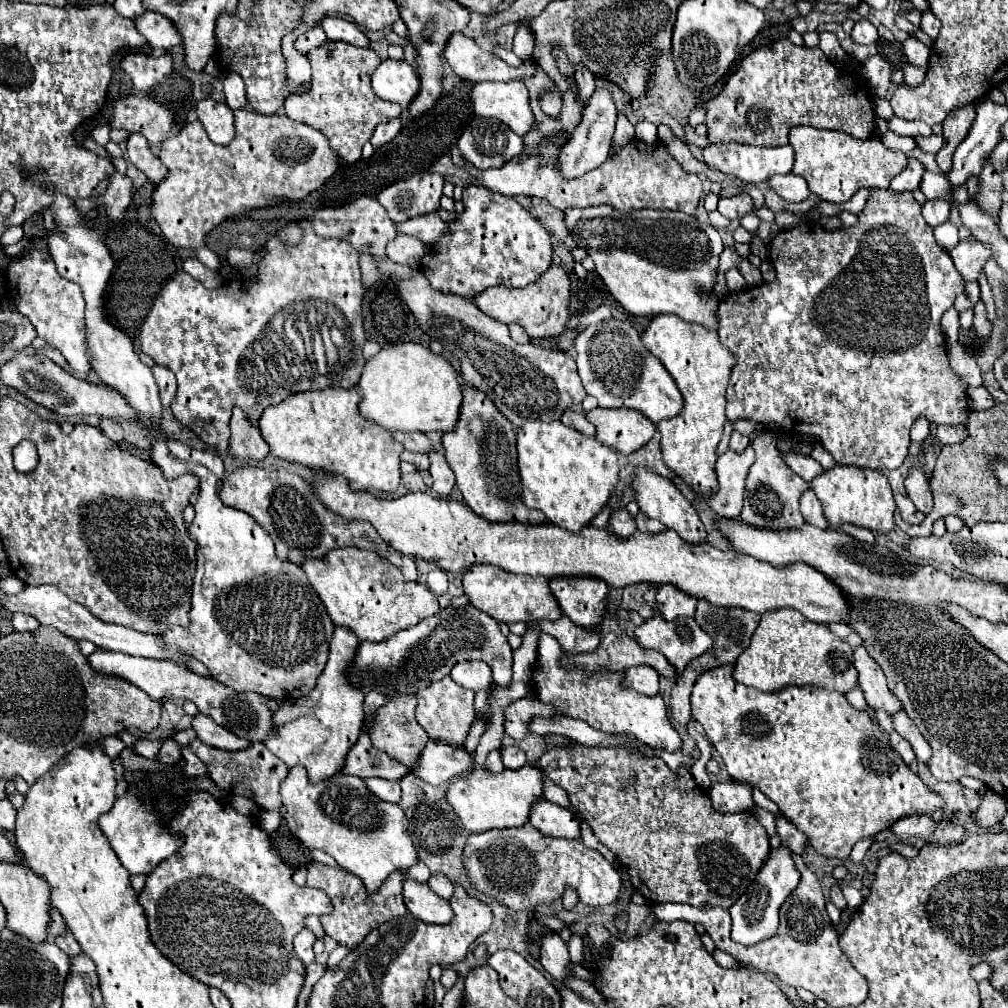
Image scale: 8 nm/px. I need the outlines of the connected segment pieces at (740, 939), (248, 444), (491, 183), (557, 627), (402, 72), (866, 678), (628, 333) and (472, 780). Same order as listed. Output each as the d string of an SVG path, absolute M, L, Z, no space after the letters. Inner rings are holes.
M788 848L772 850L770 858L758 872L748 892L742 898L738 898L734 906L728 910L732 916L730 938L734 938L734 942L744 946L752 946L756 942L772 938L778 932L778 910L784 904L784 900L790 896L790 892L798 886L798 882L800 882L800 872L796 870Z
M234 408L232 412L228 452L236 460L264 460L268 456L268 446L260 436L260 428L250 424L240 408Z
M536 64L536 72L530 78L522 80L528 86L530 92L530 108L536 116L536 126L526 134L526 150L518 158L512 158L506 166L494 172L480 172L474 170L458 152L458 148L452 148L452 160L456 166L464 168L468 174L472 174L478 184L506 194L506 196L534 196L550 202L552 206L560 210L568 208L586 208L586 206L596 206L596 204L610 204L612 208L620 212L632 212L632 210L642 210L642 208L652 208L652 210L678 210L686 212L690 216L696 214L696 208L700 204L702 196L702 182L698 174L688 174L680 168L680 164L672 158L668 148L658 140L654 144L646 144L642 140L630 140L626 146L620 146L616 152L610 154L610 158L598 166L596 170L586 172L582 178L576 180L564 180L562 174L558 174L558 154L560 148L572 138L572 132L576 124L582 118L582 104L578 102L578 86L572 84L570 90L564 94L564 106L560 112L560 118L550 118L540 110L538 98L542 88L550 88L552 80L544 76L540 66ZM564 132L566 138L554 138L554 134Z
M562 616L560 620L554 620L554 622L540 620L538 626L542 632L556 638L566 654L592 652L600 642L600 634L596 630L582 630L580 626L570 622L570 618L566 618L566 616Z
M386 58L372 74L374 94L388 102L398 102L404 112L408 110L408 104L416 96L418 88L418 76L404 60Z
M864 646L854 648L854 668L858 670L858 686L864 692L864 698L872 710L882 708L888 714L902 710L902 704L894 694L890 694L886 686L886 676L882 668L868 656Z
M610 318L586 328L574 340L574 360L586 392L594 396L602 408L634 408L654 424L674 418L684 408L676 382L662 362L646 350L640 334L628 320Z
M476 760L476 768L450 784L446 800L456 810L458 818L468 832L486 832L492 828L524 826L528 822L534 802L544 798L544 776L542 770L526 764L520 770L504 770L502 774L490 774L482 768L484 762Z

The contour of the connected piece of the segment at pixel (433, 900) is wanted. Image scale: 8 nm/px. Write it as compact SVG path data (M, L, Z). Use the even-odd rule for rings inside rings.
M404 880L404 904L410 914L426 924L450 924L454 912L448 900L440 898L428 884L418 884L414 880Z

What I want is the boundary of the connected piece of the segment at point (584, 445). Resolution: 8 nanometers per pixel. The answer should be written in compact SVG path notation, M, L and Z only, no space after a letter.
M528 420L522 428L518 428L518 468L522 478L522 498L528 508L542 510L544 516L570 532L578 532L608 504L610 496L618 484L618 454L610 446L598 442L596 438L588 438L574 428L564 426L560 420L544 422L544 420Z

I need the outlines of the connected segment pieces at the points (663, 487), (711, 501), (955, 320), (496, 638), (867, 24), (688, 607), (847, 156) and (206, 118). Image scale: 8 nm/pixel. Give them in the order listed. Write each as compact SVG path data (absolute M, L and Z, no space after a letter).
M638 468L636 472L636 478L634 478L634 488L636 488L636 502L640 506L642 512L646 512L650 518L656 518L660 520L666 528L672 528L676 530L686 542L690 544L702 544L708 540L708 534L706 534L706 528L704 524L700 522L694 506L682 496L682 492L672 484L672 480L668 478L662 478L658 474L654 474L652 470L648 468Z
M748 446L742 454L728 450L716 460L716 476L718 490L706 502L708 506L722 518L736 518L742 510L744 498L744 482L748 468L754 462L754 450Z
M950 308L941 318L941 327L946 343L956 342L960 330L960 312L956 308Z
M472 604L460 608L442 608L438 614L418 622L416 626L398 632L386 642L360 642L346 676L348 682L368 694L370 690L382 694L416 694L430 682L450 674L450 668L460 660L484 660L494 674L498 686L508 686L512 680L512 648L500 632L498 622L480 612Z
M862 18L854 24L854 30L852 30L850 38L856 44L872 44L872 42L878 40L878 32L876 32L876 26L868 18Z
M662 586L656 590L656 608L664 620L674 620L680 616L692 618L696 612L696 598L680 592L674 586Z
M794 126L790 130L790 146L794 148L792 172L808 182L812 194L828 202L846 202L860 188L886 188L890 180L906 168L906 156L888 150L880 140L854 140L846 132L818 130L810 126Z
M200 100L196 114L214 144L228 144L234 138L234 112L224 102Z

